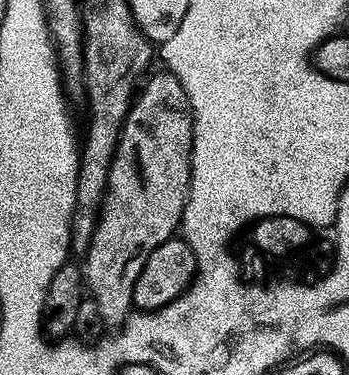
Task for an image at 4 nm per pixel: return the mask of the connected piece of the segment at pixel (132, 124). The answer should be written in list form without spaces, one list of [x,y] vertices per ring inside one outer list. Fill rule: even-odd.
[[[158,71],[158,75],[150,74],[144,80],[143,86],[136,92],[129,115],[121,126],[121,140],[117,142],[117,151],[111,161],[105,198],[89,250],[83,256],[83,283],[88,298],[98,303],[99,315],[104,326],[109,329],[120,327],[134,310],[135,281],[139,281],[139,273],[143,273],[143,265],[147,265],[147,257],[151,257],[151,253],[155,253],[163,241],[174,238],[185,212],[185,202],[189,200],[189,174],[193,171],[191,101],[187,101],[183,85],[179,85],[170,71]]]

